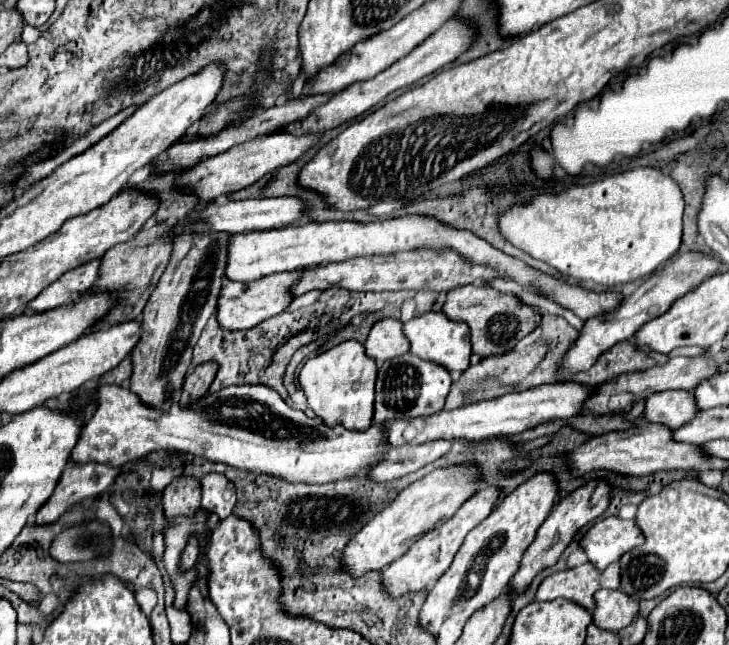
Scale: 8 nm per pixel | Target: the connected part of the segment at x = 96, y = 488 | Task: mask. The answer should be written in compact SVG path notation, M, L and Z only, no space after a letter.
M69 462L55 486L55 492L39 508L33 520L37 524L55 522L71 504L83 502L87 498L95 498L101 492L105 492L113 484L121 468L123 466L113 468L111 464L99 464L99 462L89 462L89 464Z

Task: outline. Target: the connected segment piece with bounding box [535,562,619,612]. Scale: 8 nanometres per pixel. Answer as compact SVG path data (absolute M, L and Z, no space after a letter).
M589 562L571 570L555 572L539 584L535 600L545 602L555 598L567 598L593 612L593 594L601 588L619 588L619 564L611 564L603 572L593 568Z

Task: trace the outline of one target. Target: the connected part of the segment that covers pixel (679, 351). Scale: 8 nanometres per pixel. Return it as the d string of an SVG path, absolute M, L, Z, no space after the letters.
M696 346L680 347L674 349L673 352L669 352L669 354L667 354L667 358L673 358L673 356L693 357L701 355L704 352L704 348L699 348L697 352Z

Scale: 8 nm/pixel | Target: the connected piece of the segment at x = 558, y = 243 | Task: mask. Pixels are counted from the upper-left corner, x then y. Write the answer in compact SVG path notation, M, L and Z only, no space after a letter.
M633 168L591 184L571 184L559 194L535 194L529 202L517 202L499 214L501 236L519 250L547 262L575 282L591 282L601 288L643 280L673 258L681 246L683 194L677 182L657 168Z

